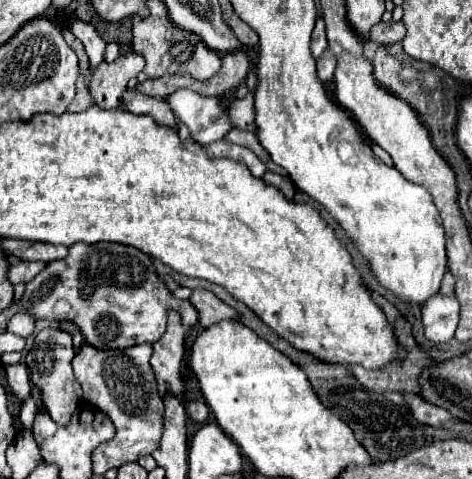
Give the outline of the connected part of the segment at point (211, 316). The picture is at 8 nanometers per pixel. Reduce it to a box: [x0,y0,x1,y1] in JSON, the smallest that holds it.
[189,289,239,327]

